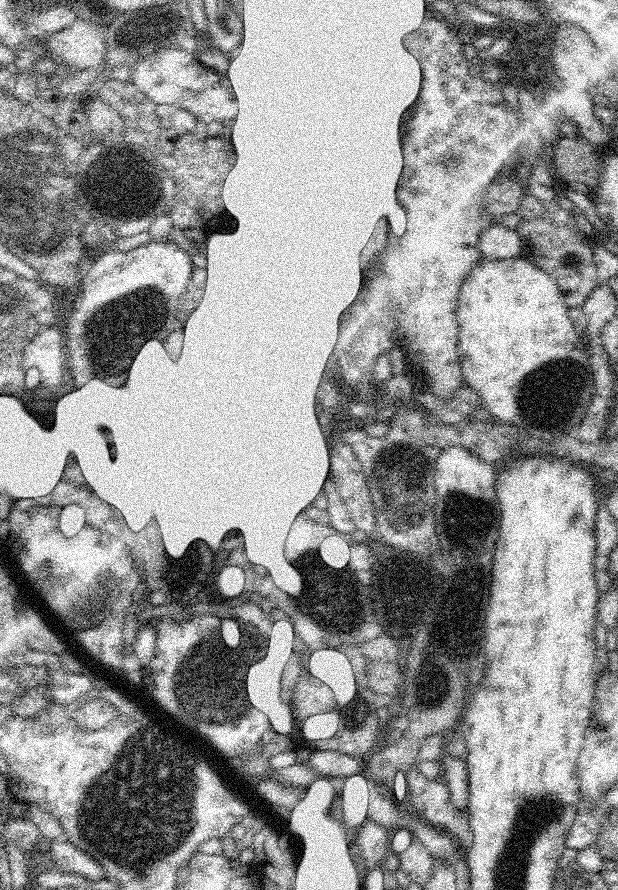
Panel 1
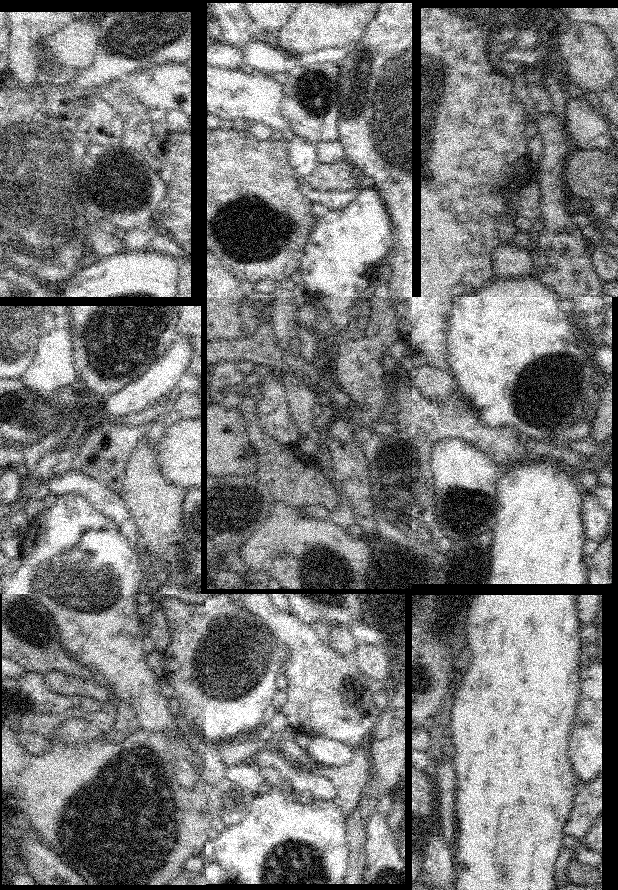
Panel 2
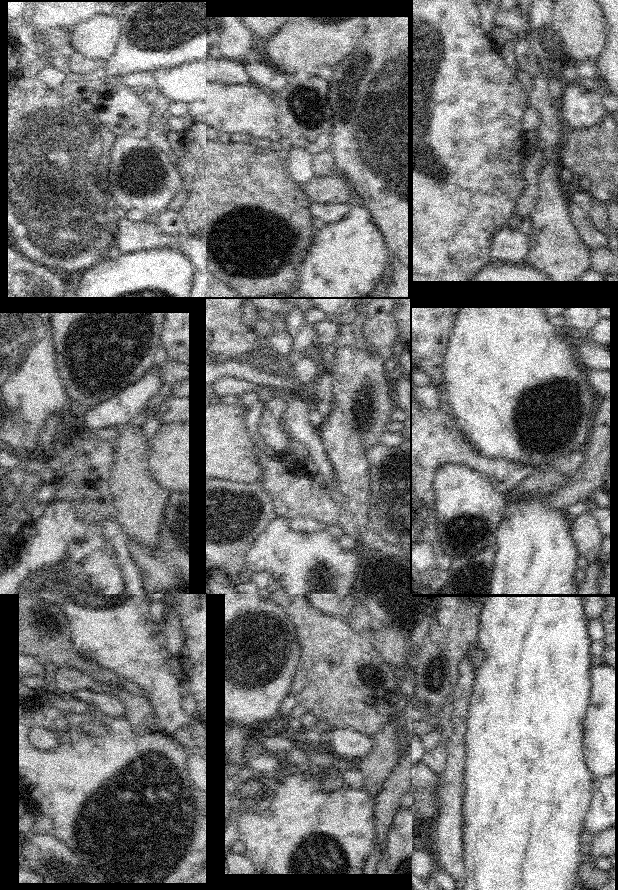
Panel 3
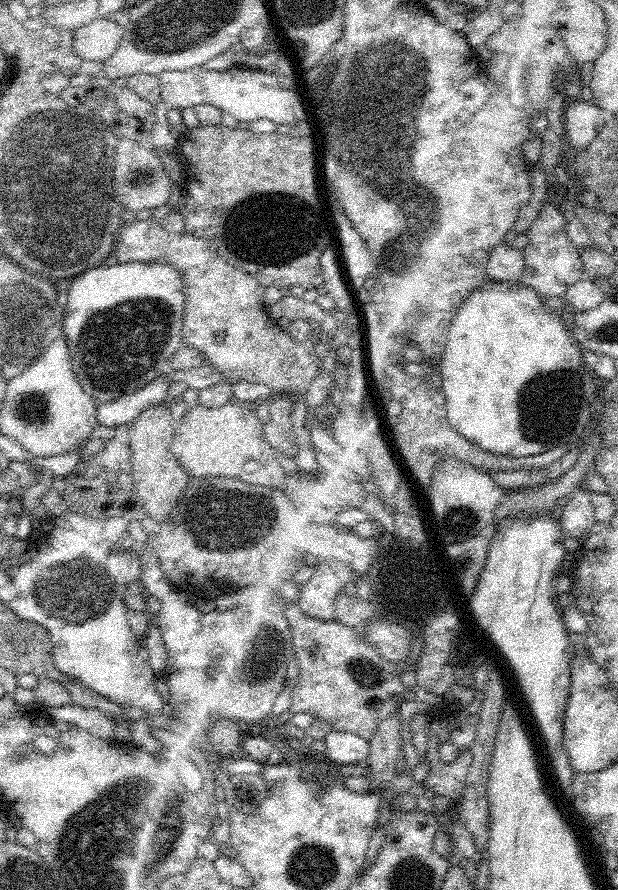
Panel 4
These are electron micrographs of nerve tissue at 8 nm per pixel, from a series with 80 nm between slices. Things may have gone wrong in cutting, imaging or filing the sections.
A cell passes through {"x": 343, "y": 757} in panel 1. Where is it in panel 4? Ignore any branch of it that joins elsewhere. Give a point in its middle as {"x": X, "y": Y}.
{"x": 343, "y": 748}

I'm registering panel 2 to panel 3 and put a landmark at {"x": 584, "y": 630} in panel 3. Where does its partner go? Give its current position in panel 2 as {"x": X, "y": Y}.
{"x": 570, "y": 628}

